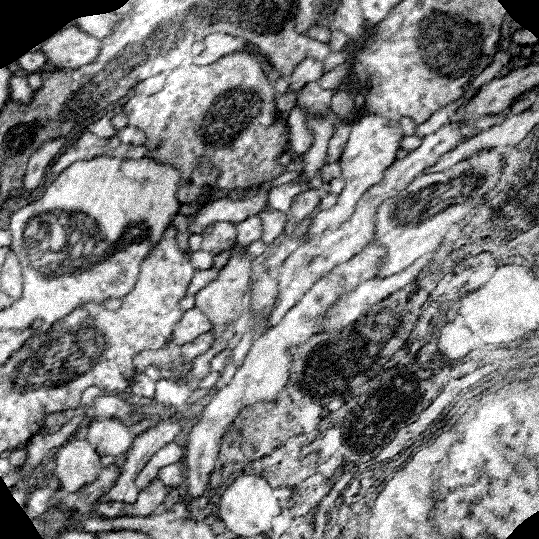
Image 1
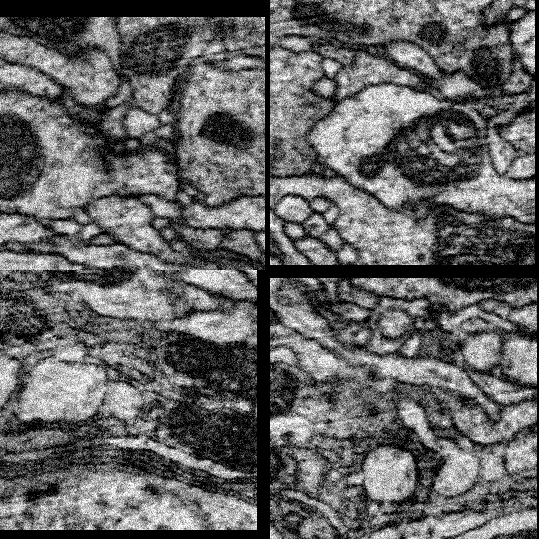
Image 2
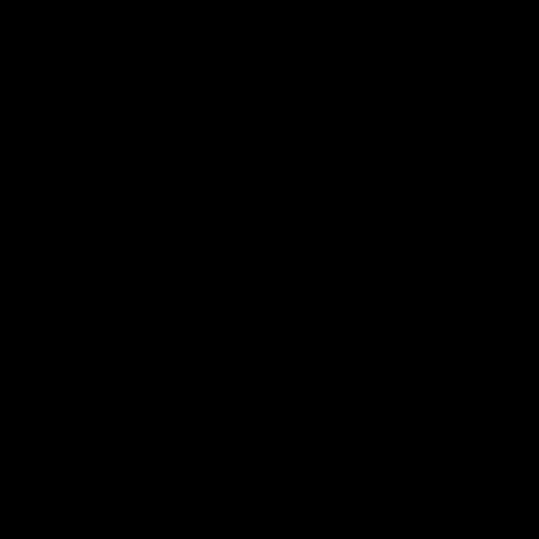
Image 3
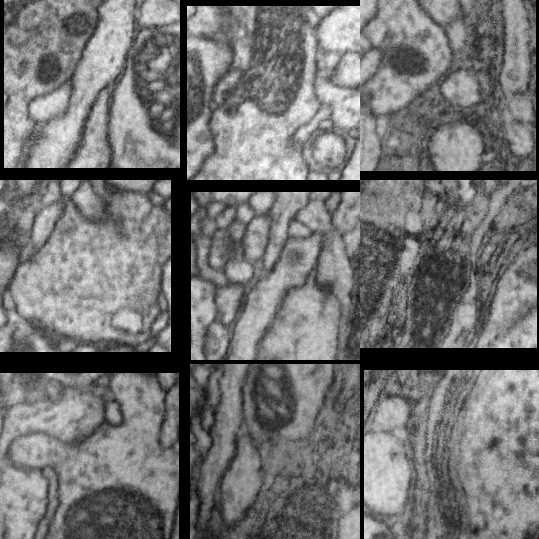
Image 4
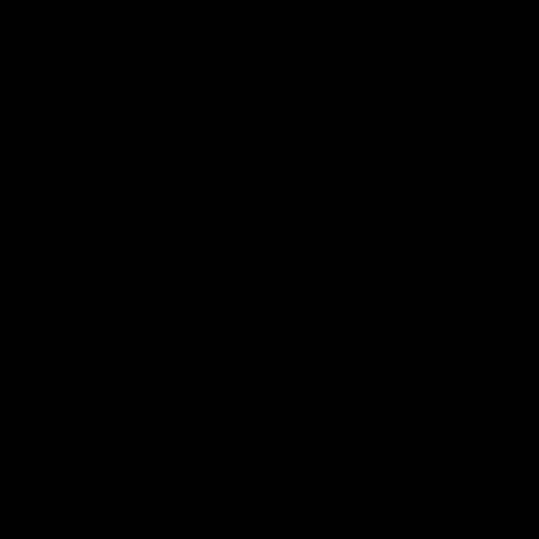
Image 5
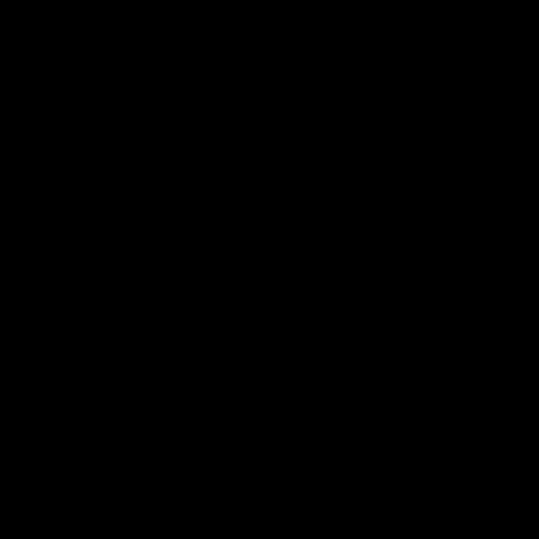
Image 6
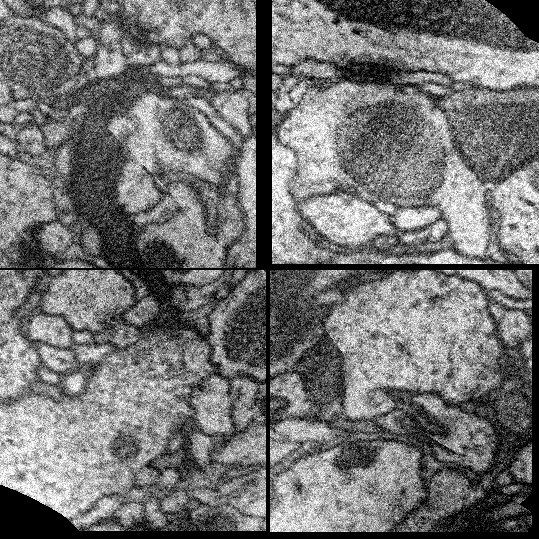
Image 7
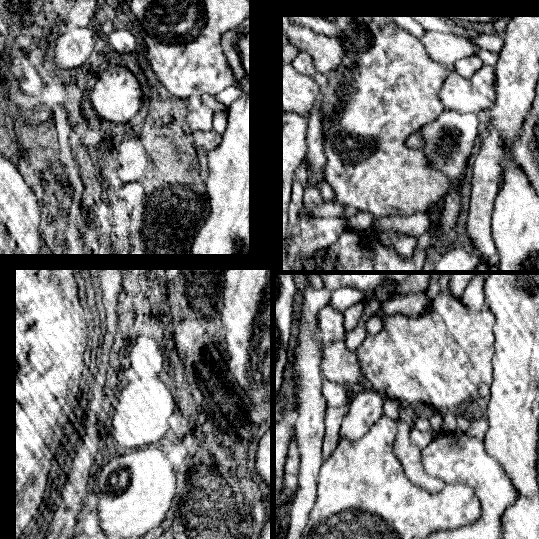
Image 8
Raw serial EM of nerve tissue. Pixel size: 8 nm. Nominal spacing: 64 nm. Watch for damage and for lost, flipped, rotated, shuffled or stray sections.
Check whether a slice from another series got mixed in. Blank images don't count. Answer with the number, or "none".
7

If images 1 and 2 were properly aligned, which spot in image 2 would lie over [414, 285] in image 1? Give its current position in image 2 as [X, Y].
[132, 337]

